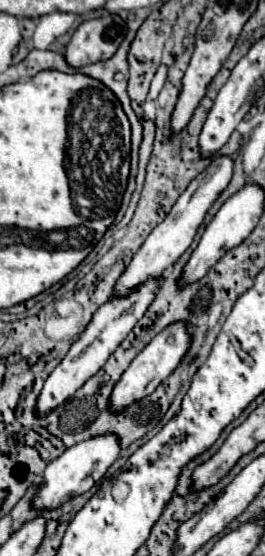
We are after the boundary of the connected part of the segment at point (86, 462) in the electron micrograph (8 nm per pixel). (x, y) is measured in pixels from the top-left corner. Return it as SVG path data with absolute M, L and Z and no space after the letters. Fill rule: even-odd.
M117 434L93 436L89 440L83 440L71 448L67 448L59 458L55 458L45 468L45 482L39 486L39 492L33 500L35 508L55 508L83 492L87 492L99 478L103 478L107 468L117 460L119 452L121 452L121 446L119 446Z

